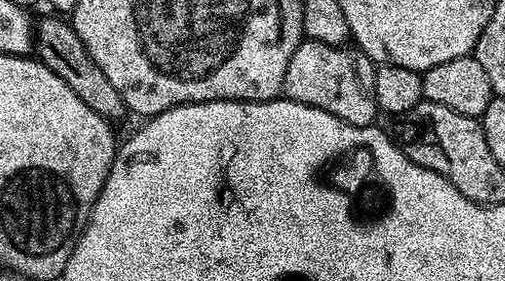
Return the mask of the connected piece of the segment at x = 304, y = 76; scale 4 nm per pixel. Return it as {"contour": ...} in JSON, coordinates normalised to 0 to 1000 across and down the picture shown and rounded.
{"contour":[[[604,135],[582,174],[574,231],[566,231],[560,335],[584,367],[638,388],[703,452],[733,452],[749,413],[741,331],[745,242],[737,206],[711,174],[689,160],[655,167]]]}

